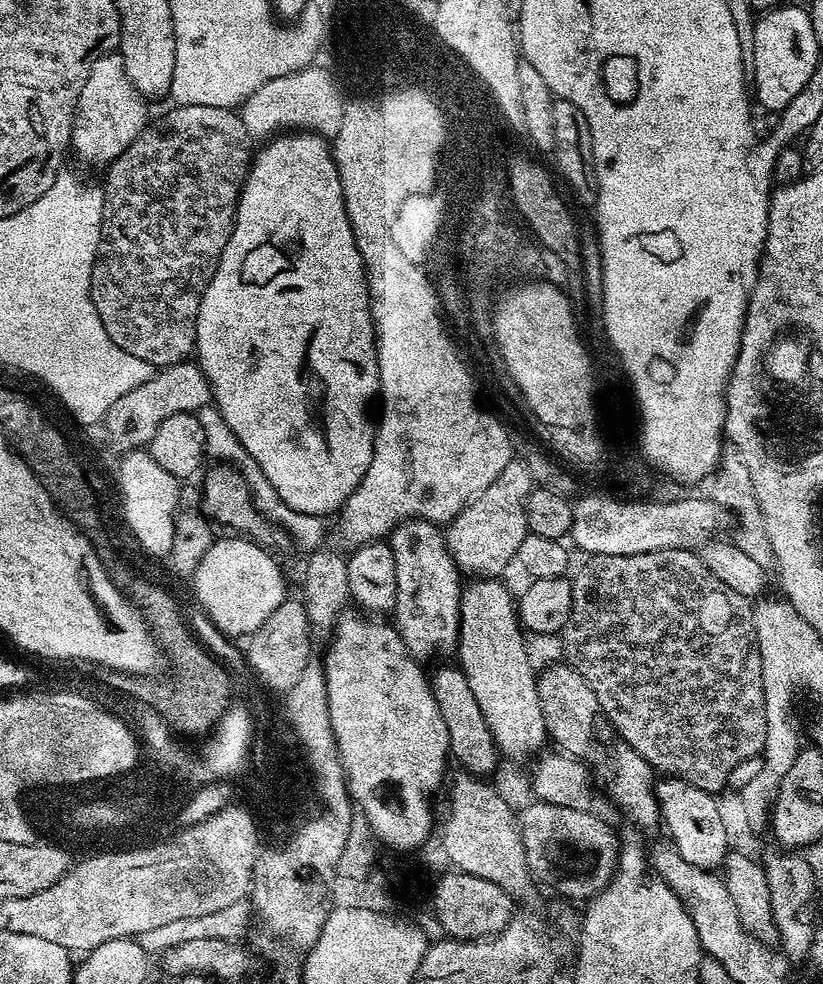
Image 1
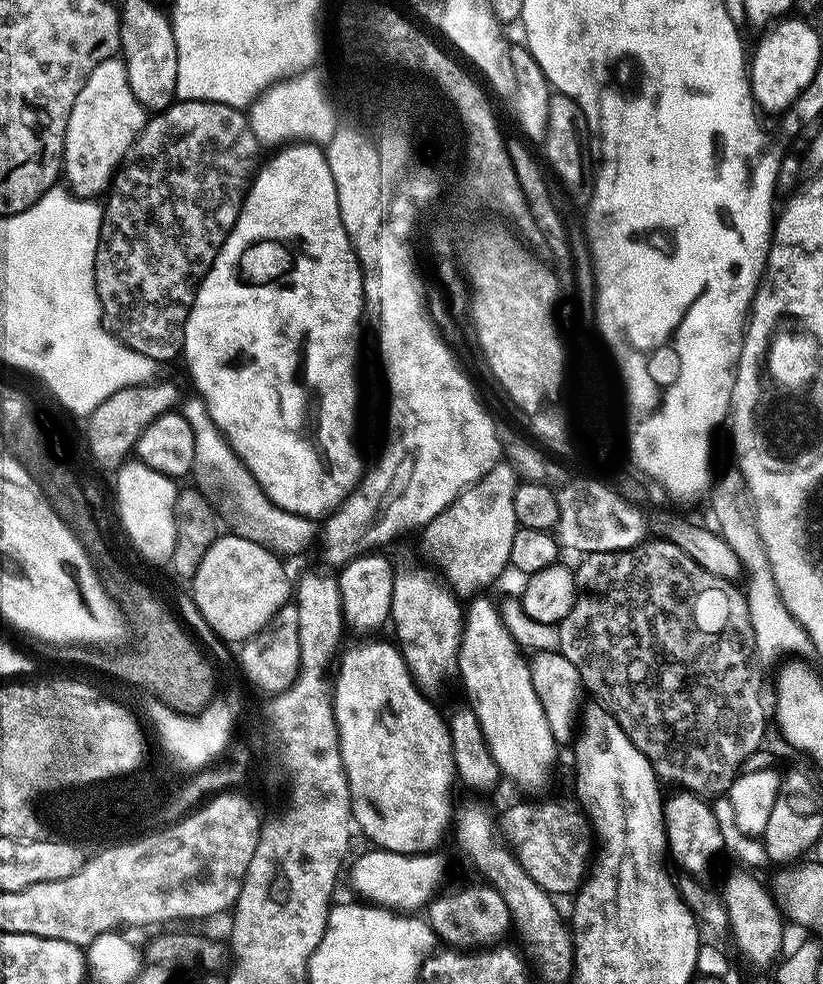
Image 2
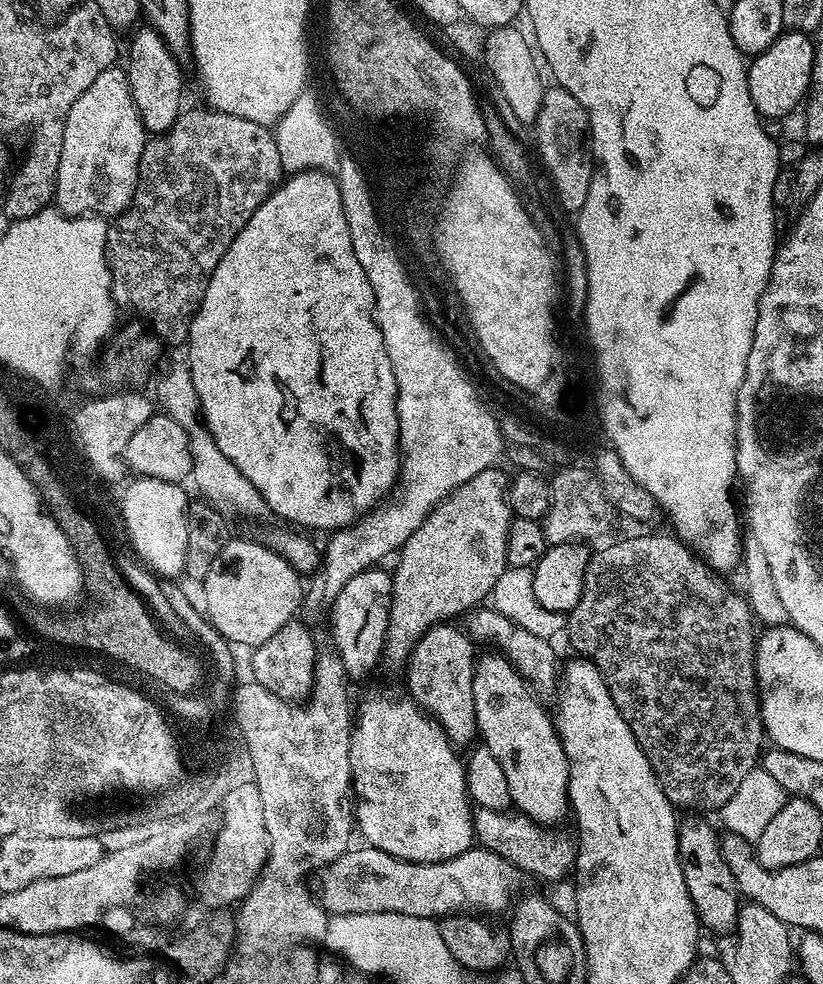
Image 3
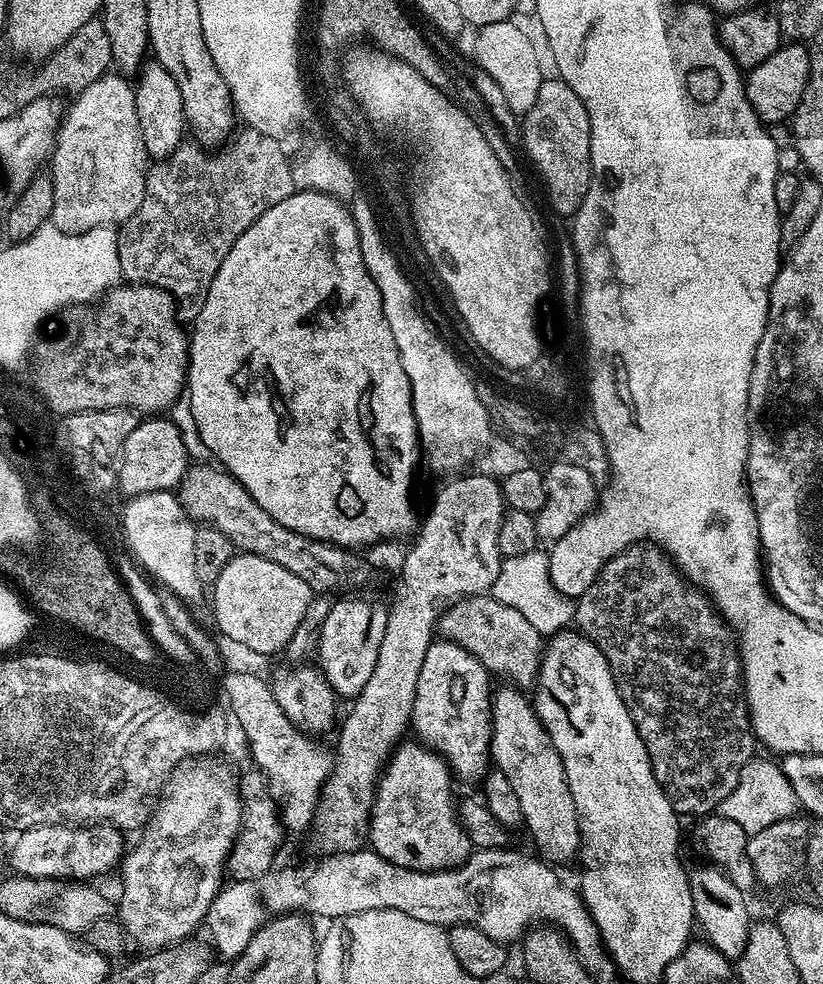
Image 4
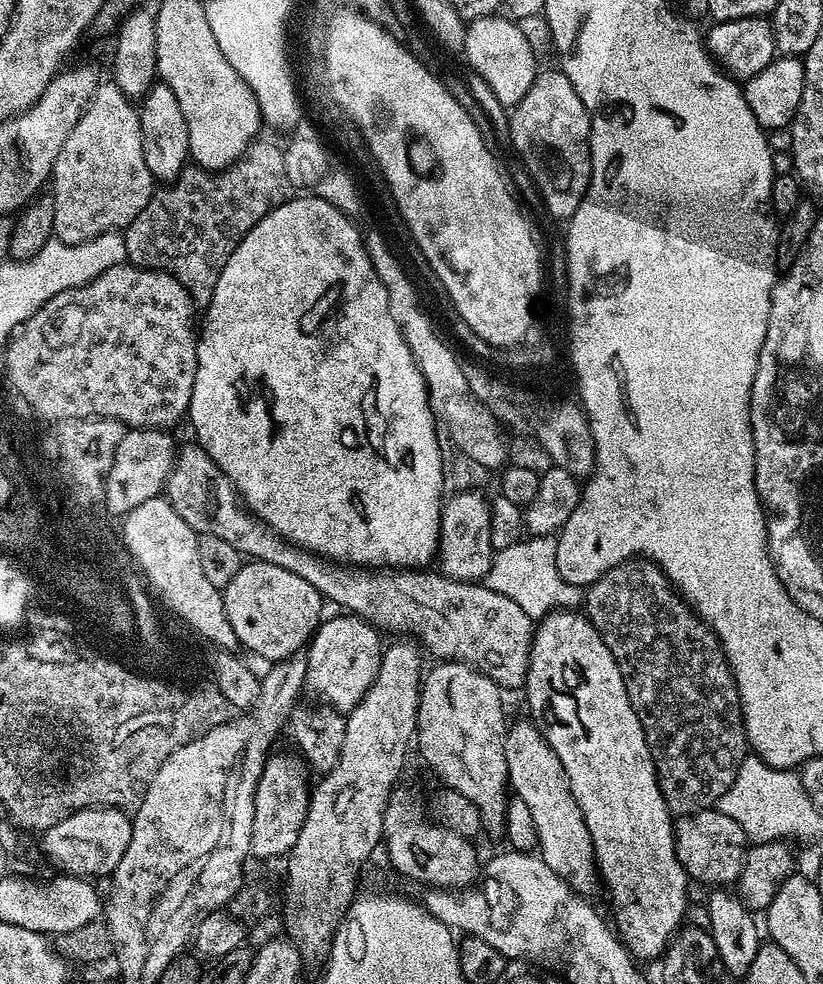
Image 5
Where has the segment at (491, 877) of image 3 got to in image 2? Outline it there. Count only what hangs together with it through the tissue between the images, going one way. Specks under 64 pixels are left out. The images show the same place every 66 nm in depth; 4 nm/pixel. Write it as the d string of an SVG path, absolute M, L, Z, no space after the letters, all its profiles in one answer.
M370 848L370 851L355 860L350 870L350 886L359 899L375 907L391 908L402 914L421 911L441 891L440 886L446 876L446 860L441 854L417 853L415 856L407 856Z

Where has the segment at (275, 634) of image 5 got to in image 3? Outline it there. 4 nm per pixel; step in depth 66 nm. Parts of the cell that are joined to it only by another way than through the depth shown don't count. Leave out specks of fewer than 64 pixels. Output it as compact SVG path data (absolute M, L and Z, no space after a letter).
M232 538L214 562L212 572L202 582L202 608L209 623L230 645L257 646L273 638L301 611L300 580L301 573L294 571L267 543L255 544L252 540Z

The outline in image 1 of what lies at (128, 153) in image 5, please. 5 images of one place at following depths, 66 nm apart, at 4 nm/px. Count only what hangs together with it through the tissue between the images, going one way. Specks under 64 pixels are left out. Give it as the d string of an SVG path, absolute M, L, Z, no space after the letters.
M119 54L98 58L78 98L76 120L72 124L71 151L76 151L77 158L88 164L111 164L135 142L138 134L149 123L147 106L145 97L130 82L124 59Z

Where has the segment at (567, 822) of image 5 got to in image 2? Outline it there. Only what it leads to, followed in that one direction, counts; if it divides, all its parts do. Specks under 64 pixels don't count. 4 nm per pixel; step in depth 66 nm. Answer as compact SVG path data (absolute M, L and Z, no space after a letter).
M477 595L464 613L458 680L464 683L464 692L472 703L470 711L482 726L482 734L503 779L513 780L524 792L540 792L552 780L558 745L534 692L529 659L505 626L499 607L486 597Z

